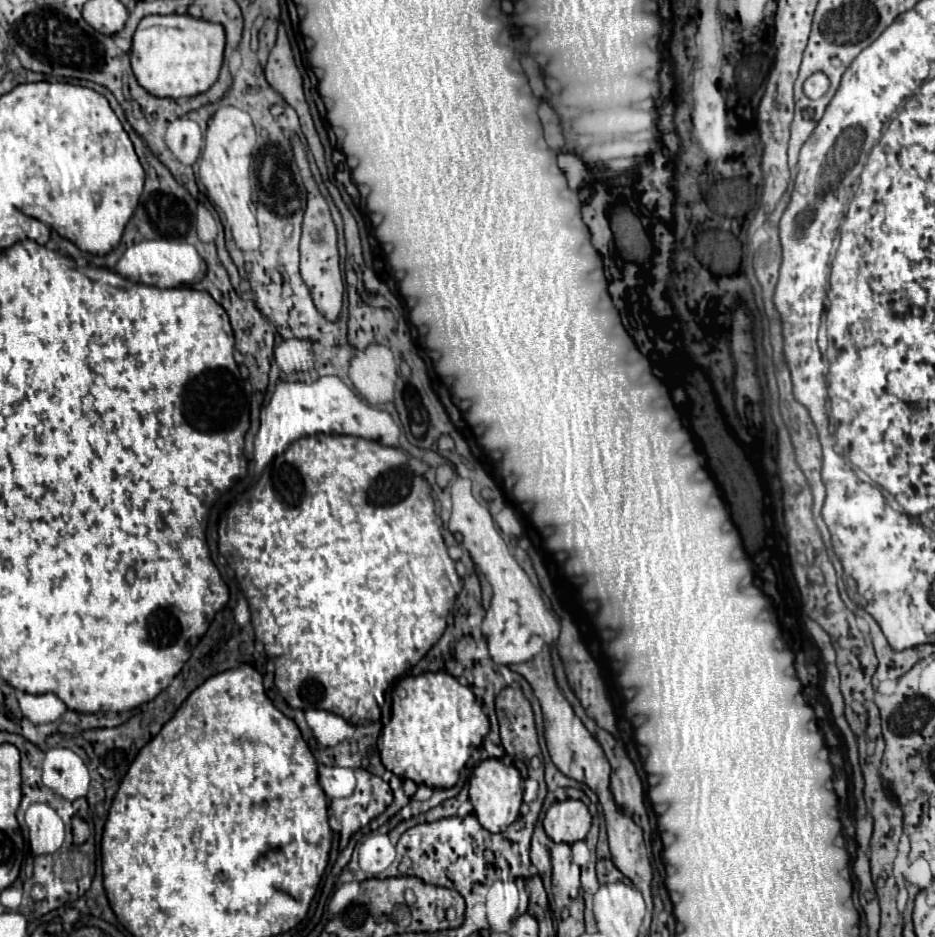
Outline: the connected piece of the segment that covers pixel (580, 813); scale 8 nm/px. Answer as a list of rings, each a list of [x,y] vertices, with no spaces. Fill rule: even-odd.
[[[575,799],[557,801],[549,807],[543,819],[543,829],[555,843],[575,843],[585,839],[591,827],[591,815],[585,803]]]

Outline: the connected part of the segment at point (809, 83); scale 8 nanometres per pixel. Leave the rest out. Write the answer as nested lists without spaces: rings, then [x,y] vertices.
[[[813,73],[803,85],[803,91],[809,99],[819,99],[821,95],[825,95],[827,89],[829,89],[829,79],[823,73]]]

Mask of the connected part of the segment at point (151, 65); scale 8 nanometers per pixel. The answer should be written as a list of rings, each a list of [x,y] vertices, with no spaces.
[[[189,14],[150,15],[141,21],[129,51],[139,85],[155,97],[193,97],[205,93],[219,75],[223,63],[225,31],[219,23],[195,19]]]

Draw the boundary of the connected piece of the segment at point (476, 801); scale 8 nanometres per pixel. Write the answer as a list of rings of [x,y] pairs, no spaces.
[[[485,759],[475,767],[471,775],[469,801],[479,823],[491,833],[501,833],[519,817],[519,809],[523,803],[523,779],[513,765],[507,767],[499,759]]]

